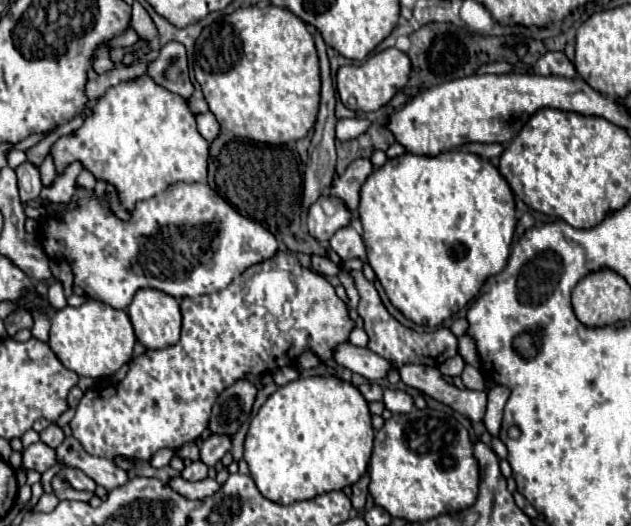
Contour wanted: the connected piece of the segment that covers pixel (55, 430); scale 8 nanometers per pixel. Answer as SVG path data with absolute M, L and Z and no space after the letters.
M49 424L43 432L41 432L41 440L51 446L51 448L59 448L63 444L63 430L57 424Z

